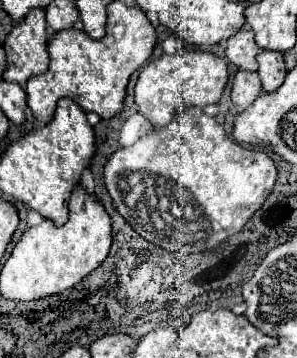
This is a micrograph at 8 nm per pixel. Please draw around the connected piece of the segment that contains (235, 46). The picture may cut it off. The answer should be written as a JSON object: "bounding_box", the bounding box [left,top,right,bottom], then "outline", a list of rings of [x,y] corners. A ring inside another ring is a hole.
{"bounding_box":[226,27,260,71],"outline":[[[242,27],[234,37],[226,41],[226,59],[232,61],[240,69],[256,71],[256,55],[260,53],[256,41],[254,41],[254,31],[250,27]]]}

